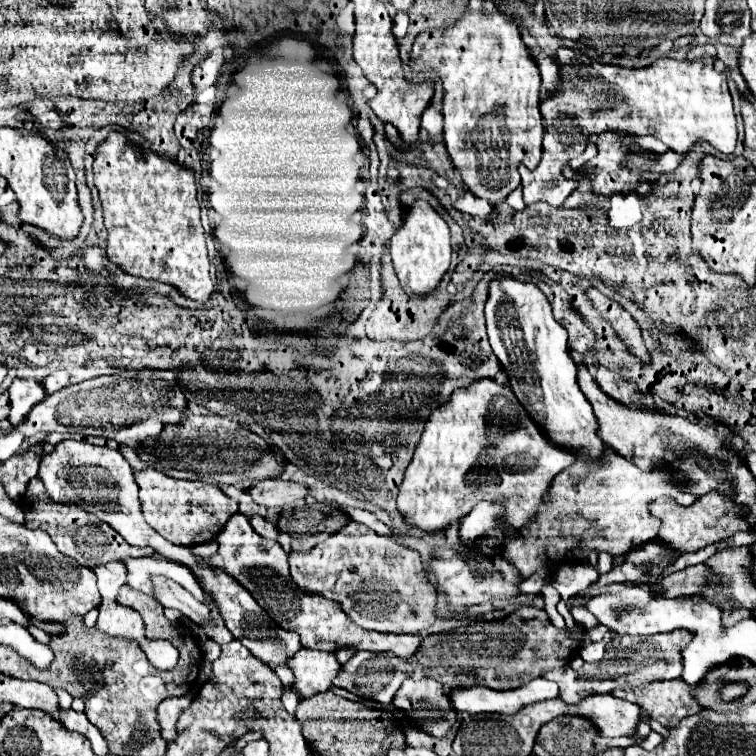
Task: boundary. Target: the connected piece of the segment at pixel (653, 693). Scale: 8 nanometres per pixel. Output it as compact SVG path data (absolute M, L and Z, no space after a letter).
M680 678L650 682L644 688L626 690L626 698L650 712L650 718L662 726L676 726L682 718L700 712L702 708L692 698L694 686L688 686Z

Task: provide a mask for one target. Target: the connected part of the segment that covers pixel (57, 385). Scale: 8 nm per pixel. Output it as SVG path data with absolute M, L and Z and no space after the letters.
M56 370L56 372L52 372L50 376L46 376L42 380L42 386L46 390L46 396L50 396L50 394L54 394L54 392L68 386L68 374L64 370Z

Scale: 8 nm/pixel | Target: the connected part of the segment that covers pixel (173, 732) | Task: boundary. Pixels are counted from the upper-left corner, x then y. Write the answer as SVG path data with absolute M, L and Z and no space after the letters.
M186 694L186 696L180 696L180 698L168 698L158 706L158 722L162 726L162 734L164 734L166 740L176 740L176 736L178 736L178 728L176 728L178 716L190 704L192 704L192 698Z

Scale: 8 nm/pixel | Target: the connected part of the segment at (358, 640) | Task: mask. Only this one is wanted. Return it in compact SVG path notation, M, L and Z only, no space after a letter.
M234 514L224 530L216 536L218 552L210 558L212 566L228 570L252 596L254 600L268 612L268 616L276 622L276 626L296 632L300 636L300 644L312 650L336 652L340 648L358 648L372 652L388 652L392 650L400 658L410 658L420 644L420 634L382 634L370 632L356 626L340 608L338 602L326 600L320 594L308 594L302 590L294 590L294 582L288 572L288 558L282 546L274 540L262 538L256 534L248 522L248 516Z

